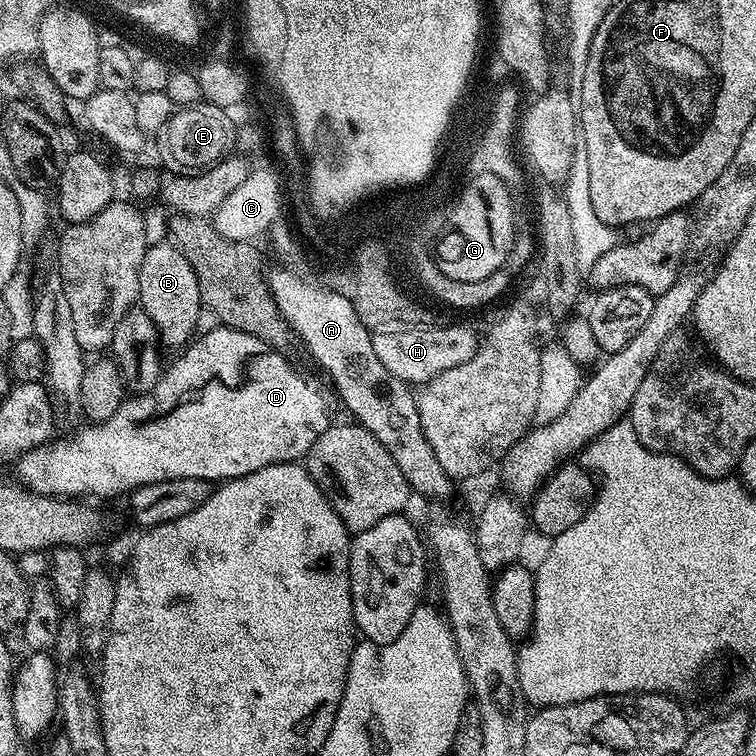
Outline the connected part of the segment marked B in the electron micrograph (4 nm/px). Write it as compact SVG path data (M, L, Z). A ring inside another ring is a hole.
M153 243L145 251L144 261L140 267L138 304L154 322L159 343L165 349L168 347L180 350L193 339L192 331L195 330L196 323L200 320L202 305L198 278L194 278L194 270L190 262L186 262L186 258L180 253L175 243L167 243Z

